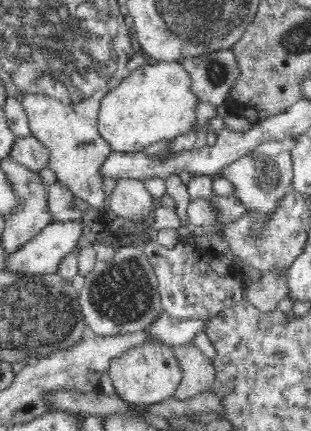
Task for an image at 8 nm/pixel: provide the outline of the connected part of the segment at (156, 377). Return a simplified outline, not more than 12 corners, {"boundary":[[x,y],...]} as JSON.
{"boundary":[[131,345],[107,369],[133,406],[172,398],[182,380],[174,349]]}

